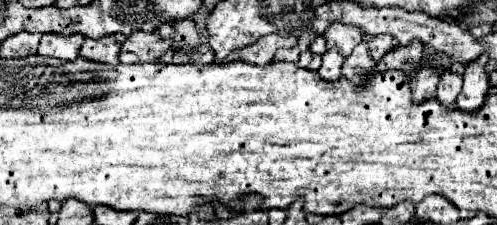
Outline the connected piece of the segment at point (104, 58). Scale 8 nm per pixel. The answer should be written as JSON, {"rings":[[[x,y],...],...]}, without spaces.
{"rings":[[[109,34],[109,36],[101,36],[97,40],[85,38],[83,46],[79,48],[81,56],[87,60],[95,60],[95,62],[105,62],[105,64],[119,64],[117,54],[121,50],[125,36],[123,34]]]}

